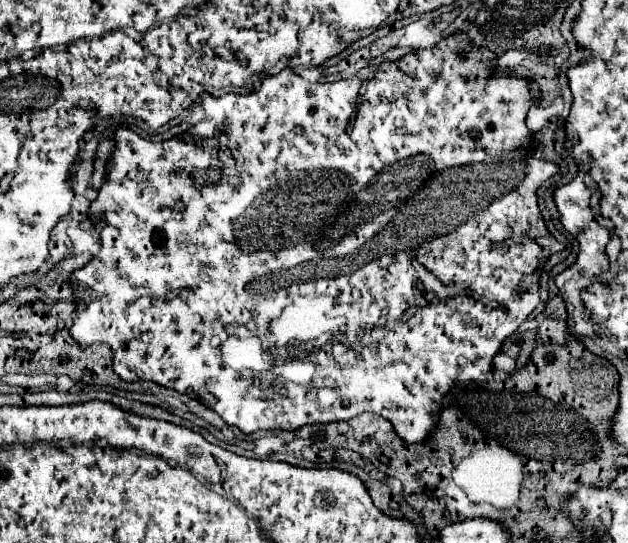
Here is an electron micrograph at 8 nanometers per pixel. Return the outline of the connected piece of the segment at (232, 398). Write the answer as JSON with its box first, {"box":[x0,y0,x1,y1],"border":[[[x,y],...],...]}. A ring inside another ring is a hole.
{"box":[70,34,564,444],"border":[[[460,34],[448,36],[434,48],[416,50],[412,54],[402,56],[400,60],[382,62],[380,66],[368,68],[372,72],[368,72],[366,76],[368,80],[364,80],[363,83],[362,74],[358,72],[348,80],[338,80],[332,84],[310,84],[298,74],[294,74],[290,68],[286,68],[276,76],[264,78],[260,88],[252,94],[224,94],[220,98],[208,94],[202,106],[206,108],[206,118],[220,118],[220,132],[202,138],[202,144],[190,144],[190,140],[182,138],[170,138],[156,144],[144,140],[142,136],[138,136],[128,128],[120,128],[114,134],[116,150],[108,160],[106,166],[108,172],[104,176],[104,184],[98,192],[98,198],[90,206],[92,216],[98,216],[100,212],[104,214],[100,252],[84,268],[72,274],[72,282],[80,288],[78,296],[84,296],[78,298],[78,314],[74,318],[74,326],[70,328],[72,338],[82,348],[88,348],[94,342],[110,346],[114,354],[112,360],[114,372],[122,380],[126,382],[150,380],[160,386],[172,388],[180,394],[186,394],[194,400],[200,400],[204,406],[212,408],[226,424],[232,424],[246,434],[256,430],[298,430],[304,424],[340,422],[340,420],[350,420],[362,412],[372,412],[390,420],[402,440],[410,444],[424,442],[434,426],[438,410],[442,408],[442,396],[452,388],[454,380],[486,382],[488,372],[492,370],[492,358],[500,350],[502,342],[538,306],[540,296],[536,280],[530,282],[530,286],[526,288],[528,291],[520,290],[522,293],[518,293],[517,288],[520,286],[522,276],[538,268],[538,262],[540,258],[544,258],[544,252],[554,254],[564,250],[564,244],[560,244],[546,230],[536,204],[538,186],[552,174],[556,174],[558,166],[552,162],[536,160],[524,152],[528,136],[524,118],[528,114],[528,108],[534,104],[534,92],[530,92],[530,82],[514,74],[494,78],[490,62],[482,62],[482,58],[490,58],[490,54],[470,54],[470,58],[462,58],[460,50],[462,48],[470,50],[470,46],[464,44],[466,38],[460,38]],[[358,90],[362,106],[356,109],[352,104],[358,100]],[[354,112],[354,121],[348,133],[350,114]],[[416,252],[418,252],[418,262],[426,266],[434,276],[438,276],[444,284],[466,282],[466,288],[472,290],[474,294],[484,294],[486,298],[496,300],[496,309],[494,306],[492,309],[478,308],[480,302],[470,300],[470,295],[438,300],[436,294],[426,292],[418,282],[418,274],[412,266],[412,258],[416,258]],[[418,298],[424,298],[426,304],[416,306],[416,312],[408,316]],[[270,322],[272,330],[280,332],[284,338],[290,338],[290,342],[284,342],[284,346],[280,346],[278,338],[274,338],[270,332]],[[230,336],[242,340],[258,336],[264,344],[258,352],[258,358],[262,356],[262,362],[266,362],[264,366],[272,366],[274,372],[270,368],[236,370],[228,366],[222,358],[220,348]],[[274,354],[292,354],[292,358],[318,358],[320,362],[314,378],[308,384],[294,384],[282,378],[280,374],[284,374],[288,364],[292,366],[292,362],[296,360],[274,362],[276,360]]]}

